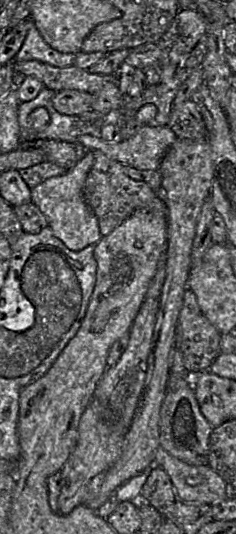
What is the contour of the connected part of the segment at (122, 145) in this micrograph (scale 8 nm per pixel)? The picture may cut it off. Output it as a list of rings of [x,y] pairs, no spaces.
[[[145,125],[129,139],[121,142],[108,142],[93,135],[84,134],[77,137],[74,143],[83,145],[87,150],[101,152],[109,159],[129,167],[141,170],[157,170],[167,149],[176,139],[175,133],[168,126],[152,127]]]

